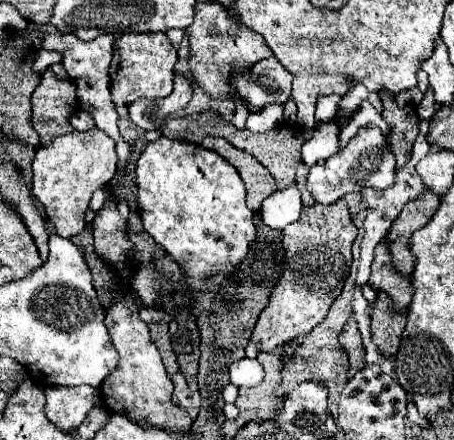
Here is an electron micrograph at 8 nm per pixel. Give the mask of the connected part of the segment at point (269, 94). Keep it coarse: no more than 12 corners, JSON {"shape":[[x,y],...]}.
{"shape":[[272,56],[234,72],[232,88],[254,110],[284,104],[292,74]]}

